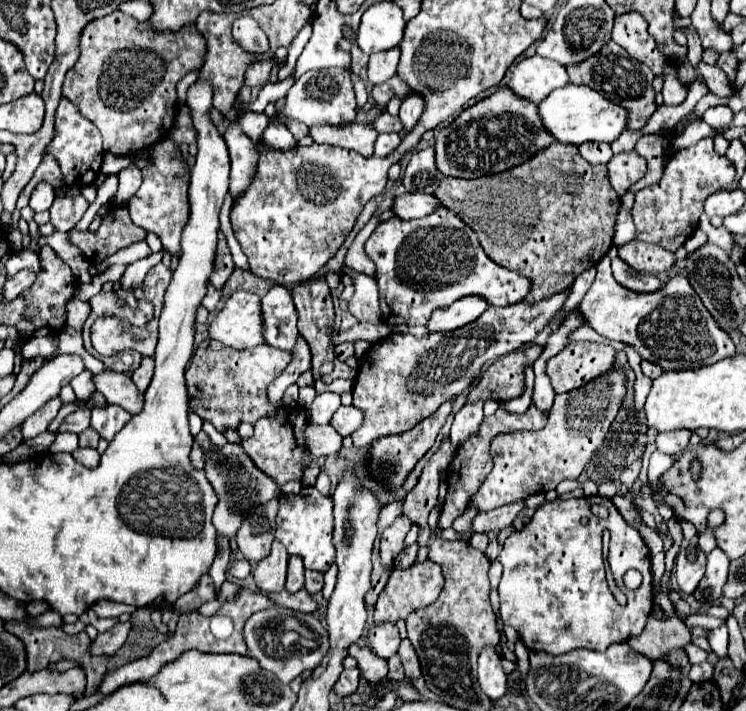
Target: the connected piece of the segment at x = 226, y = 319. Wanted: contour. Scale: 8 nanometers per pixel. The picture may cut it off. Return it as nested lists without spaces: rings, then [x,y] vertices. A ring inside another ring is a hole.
[[[232,292],[208,324],[208,338],[236,350],[262,344],[262,314],[258,302],[260,298],[252,292]]]

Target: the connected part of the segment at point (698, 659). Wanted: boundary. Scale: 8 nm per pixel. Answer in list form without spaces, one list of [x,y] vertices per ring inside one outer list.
[[[688,644],[684,649],[691,665],[700,664],[707,660],[708,652],[694,644]]]

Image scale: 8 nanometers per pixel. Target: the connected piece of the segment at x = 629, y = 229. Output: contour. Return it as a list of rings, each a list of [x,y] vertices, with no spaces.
[[[620,208],[618,212],[618,220],[616,220],[616,236],[614,236],[614,242],[620,246],[624,242],[630,240],[630,234],[634,234],[634,222],[632,222],[632,216],[628,210]]]

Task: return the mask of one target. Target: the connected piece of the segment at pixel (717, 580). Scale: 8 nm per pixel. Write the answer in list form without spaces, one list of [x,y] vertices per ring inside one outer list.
[[[714,548],[708,554],[708,566],[706,566],[706,574],[700,580],[698,588],[694,590],[694,598],[698,604],[704,606],[712,606],[720,596],[722,596],[722,588],[726,584],[728,578],[728,564],[730,560],[726,558],[726,554],[718,548]]]

